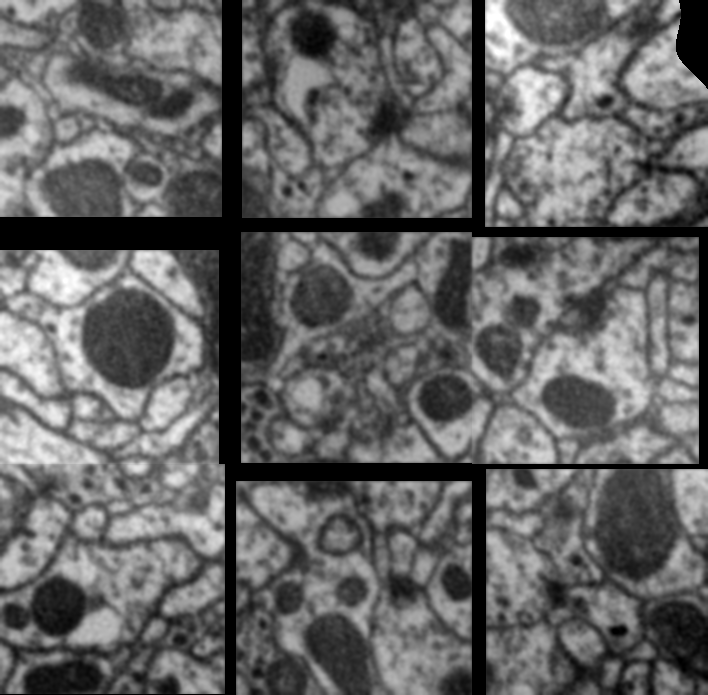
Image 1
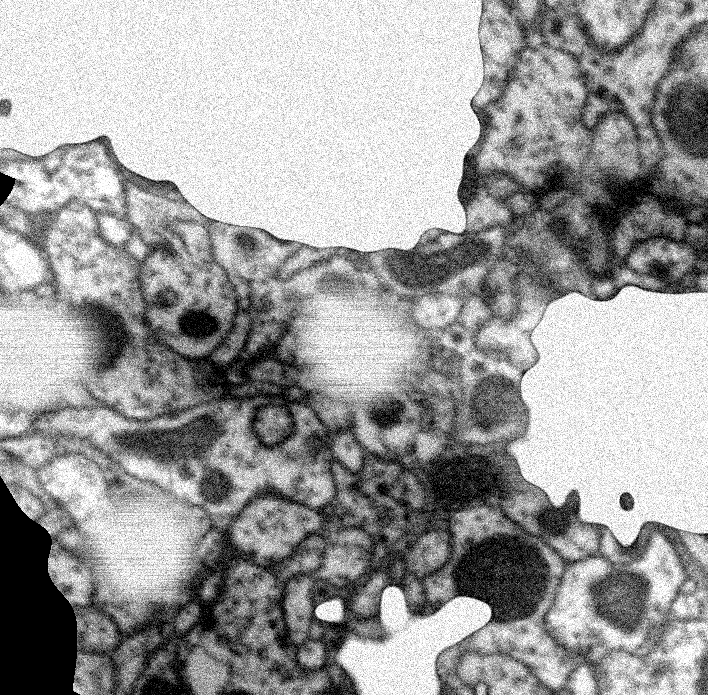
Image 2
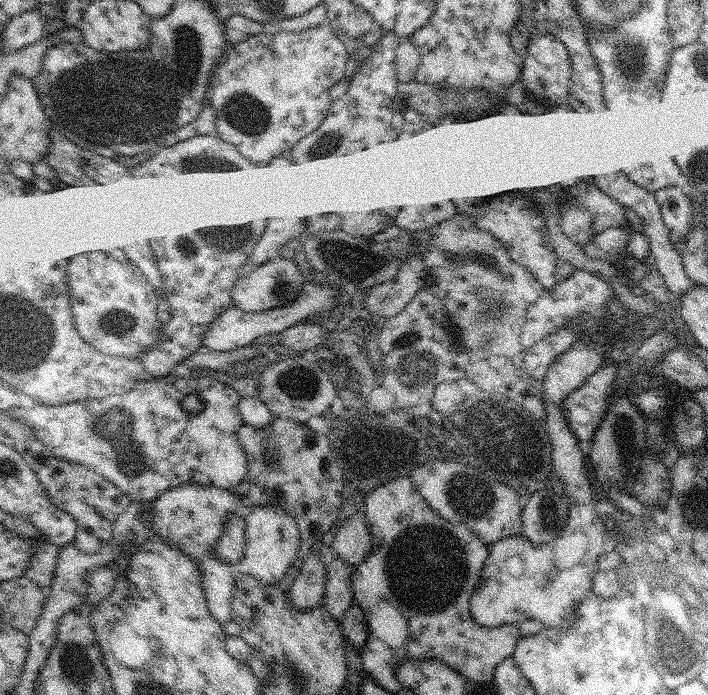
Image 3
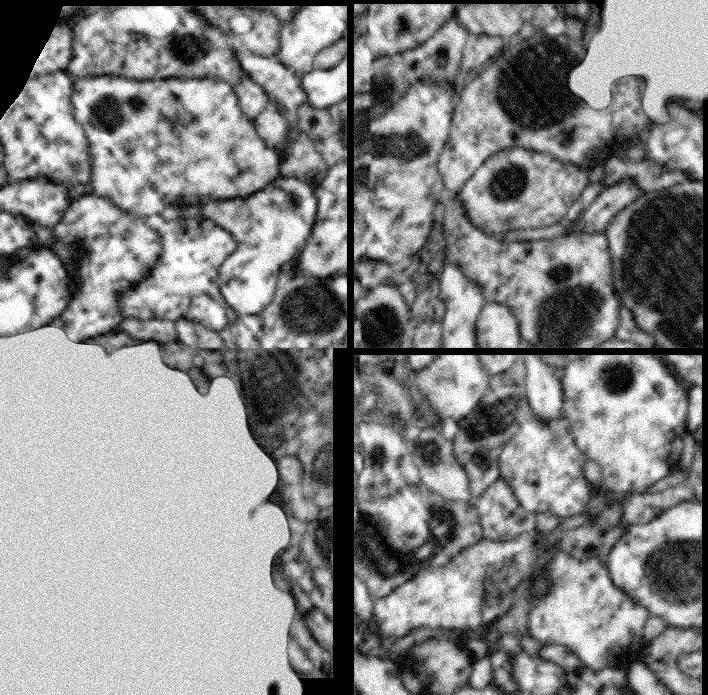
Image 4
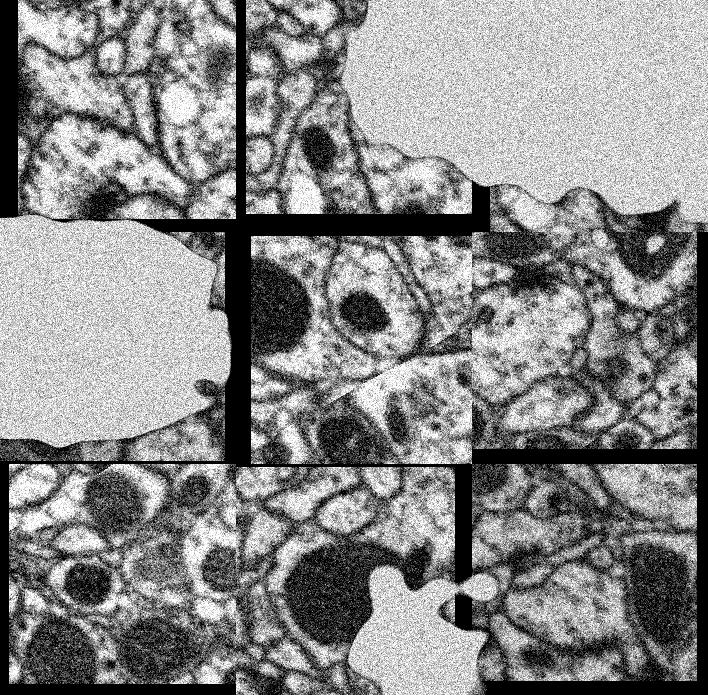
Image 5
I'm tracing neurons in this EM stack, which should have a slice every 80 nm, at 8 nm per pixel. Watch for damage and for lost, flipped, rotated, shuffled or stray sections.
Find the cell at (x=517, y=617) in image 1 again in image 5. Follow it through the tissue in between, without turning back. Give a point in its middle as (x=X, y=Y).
(x=371, y=304)

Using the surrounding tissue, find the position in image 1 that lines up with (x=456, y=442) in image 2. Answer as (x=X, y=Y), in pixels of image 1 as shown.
(x=291, y=335)

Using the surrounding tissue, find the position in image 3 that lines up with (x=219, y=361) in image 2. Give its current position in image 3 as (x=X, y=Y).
(x=135, y=353)

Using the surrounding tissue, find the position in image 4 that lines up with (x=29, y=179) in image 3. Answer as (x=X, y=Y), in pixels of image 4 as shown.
(x=619, y=142)

